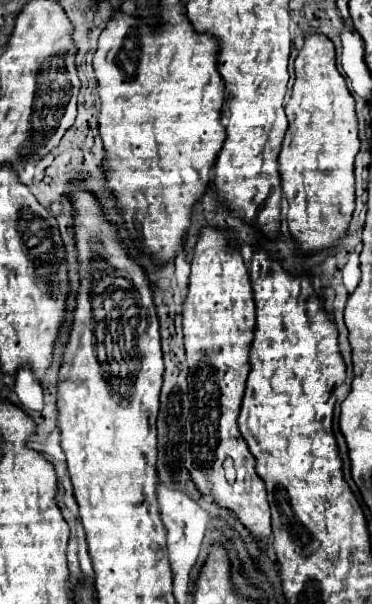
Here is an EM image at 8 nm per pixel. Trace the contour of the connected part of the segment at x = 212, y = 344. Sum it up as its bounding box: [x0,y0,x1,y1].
[183,227,271,549]

